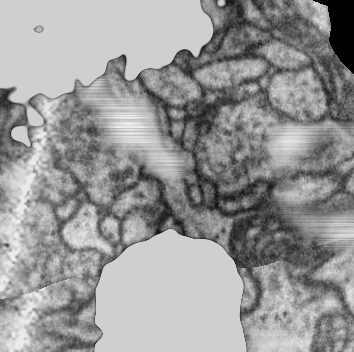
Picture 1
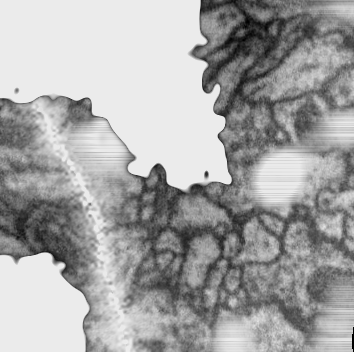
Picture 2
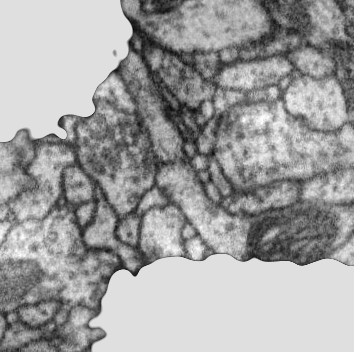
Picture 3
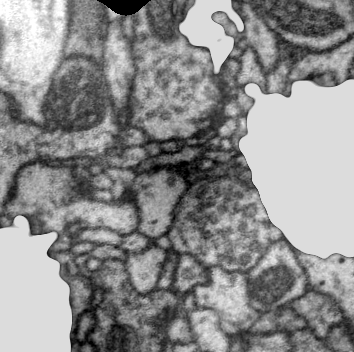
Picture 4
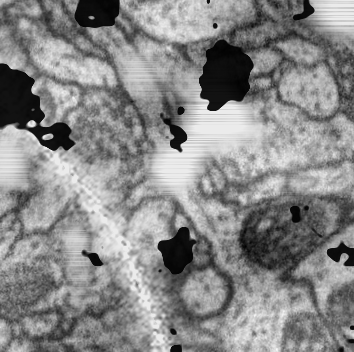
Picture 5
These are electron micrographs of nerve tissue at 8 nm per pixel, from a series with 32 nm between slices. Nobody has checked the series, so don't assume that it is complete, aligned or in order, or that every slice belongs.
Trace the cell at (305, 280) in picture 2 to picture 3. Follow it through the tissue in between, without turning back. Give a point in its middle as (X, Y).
(43, 260)

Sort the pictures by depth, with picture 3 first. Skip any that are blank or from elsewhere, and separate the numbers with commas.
3, 5, 1, 2, 4

